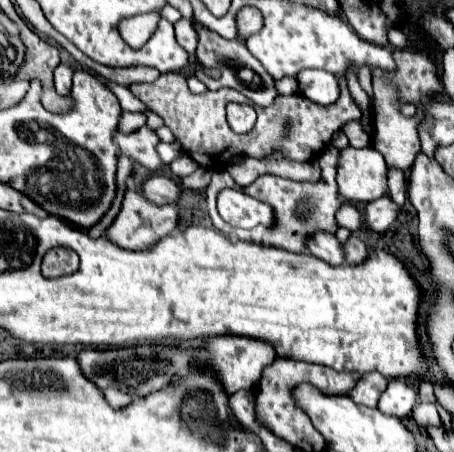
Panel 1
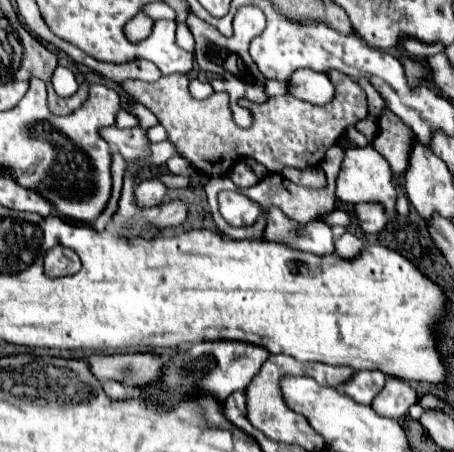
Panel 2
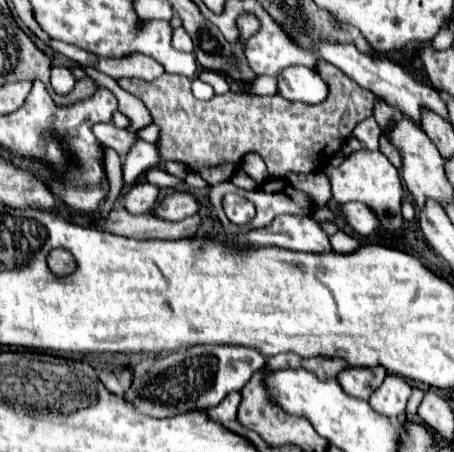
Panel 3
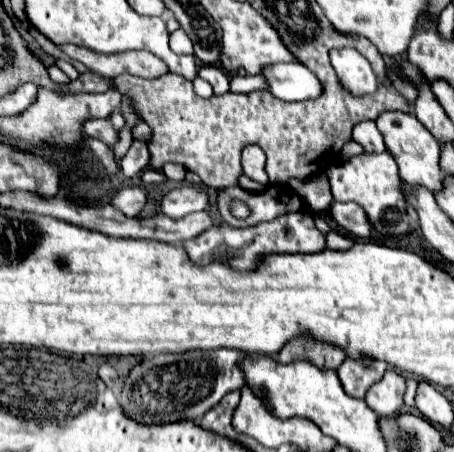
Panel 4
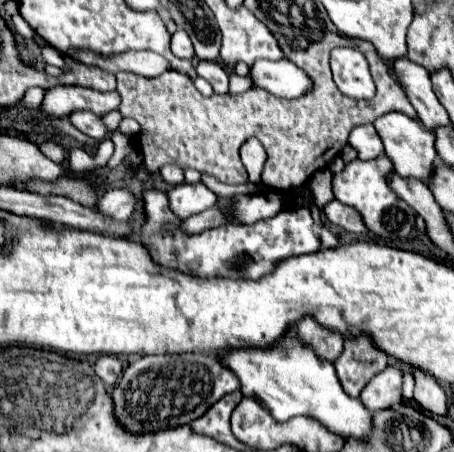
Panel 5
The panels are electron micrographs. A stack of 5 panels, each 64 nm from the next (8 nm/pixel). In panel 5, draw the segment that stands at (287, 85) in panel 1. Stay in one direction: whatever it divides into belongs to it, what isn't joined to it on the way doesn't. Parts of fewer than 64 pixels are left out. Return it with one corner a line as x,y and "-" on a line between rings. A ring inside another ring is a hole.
232,74
232,76
230,76
230,92
232,92
232,94
250,90
252,86
254,86
254,82
252,82
250,76
238,76
238,74

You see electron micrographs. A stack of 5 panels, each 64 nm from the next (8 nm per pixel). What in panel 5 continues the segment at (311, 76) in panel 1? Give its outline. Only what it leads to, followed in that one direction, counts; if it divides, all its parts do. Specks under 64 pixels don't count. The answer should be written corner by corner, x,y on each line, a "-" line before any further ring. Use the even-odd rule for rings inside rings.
258,60
252,66
250,76
256,86
268,90
278,98
288,98
288,100
300,98
314,88
310,76
290,60
278,60
278,62

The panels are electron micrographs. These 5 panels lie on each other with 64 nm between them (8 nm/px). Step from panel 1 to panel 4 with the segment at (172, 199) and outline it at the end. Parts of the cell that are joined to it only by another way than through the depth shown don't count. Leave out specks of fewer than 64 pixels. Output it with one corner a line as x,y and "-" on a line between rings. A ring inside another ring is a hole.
142,186
122,188
122,190
118,190
116,196
112,198
112,204
114,204
116,208
120,208
126,216
138,216
146,202
148,202
148,196
146,196
146,190
144,190

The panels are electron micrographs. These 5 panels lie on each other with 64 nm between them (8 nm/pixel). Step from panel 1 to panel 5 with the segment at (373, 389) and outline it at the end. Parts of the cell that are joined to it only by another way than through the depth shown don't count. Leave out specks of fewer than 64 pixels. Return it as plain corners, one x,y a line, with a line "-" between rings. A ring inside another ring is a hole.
360,336
358,340
346,340
342,356
334,362
344,392
352,398
358,398
368,380
388,366
386,360
386,354
374,348
366,336

